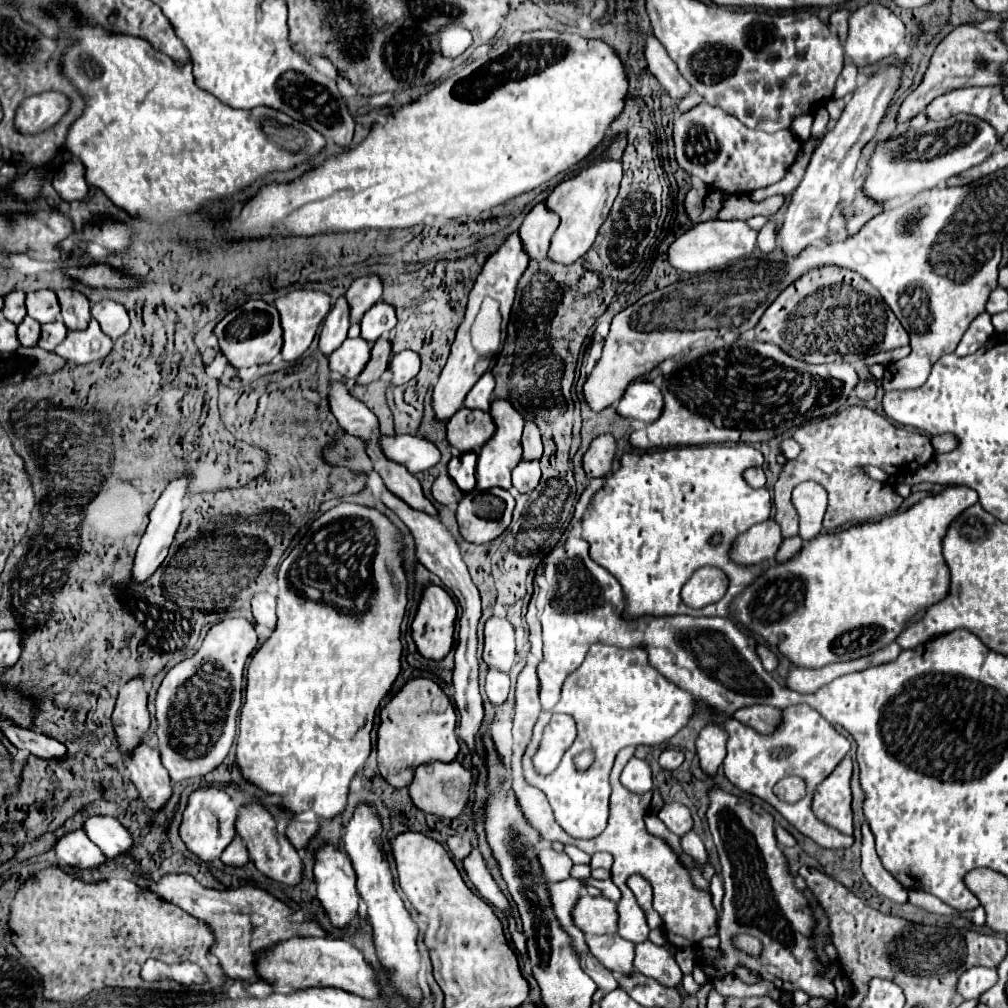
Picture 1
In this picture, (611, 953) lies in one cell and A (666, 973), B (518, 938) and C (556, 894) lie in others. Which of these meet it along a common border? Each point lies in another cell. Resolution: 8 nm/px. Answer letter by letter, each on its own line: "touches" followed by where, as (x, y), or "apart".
A: touches (634, 959)
B: apart
C: touches (587, 944)

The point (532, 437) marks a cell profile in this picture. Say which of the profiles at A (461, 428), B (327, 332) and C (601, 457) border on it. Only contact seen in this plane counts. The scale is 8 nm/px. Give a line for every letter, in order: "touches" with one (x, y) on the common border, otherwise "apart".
A: apart
B: apart
C: apart

